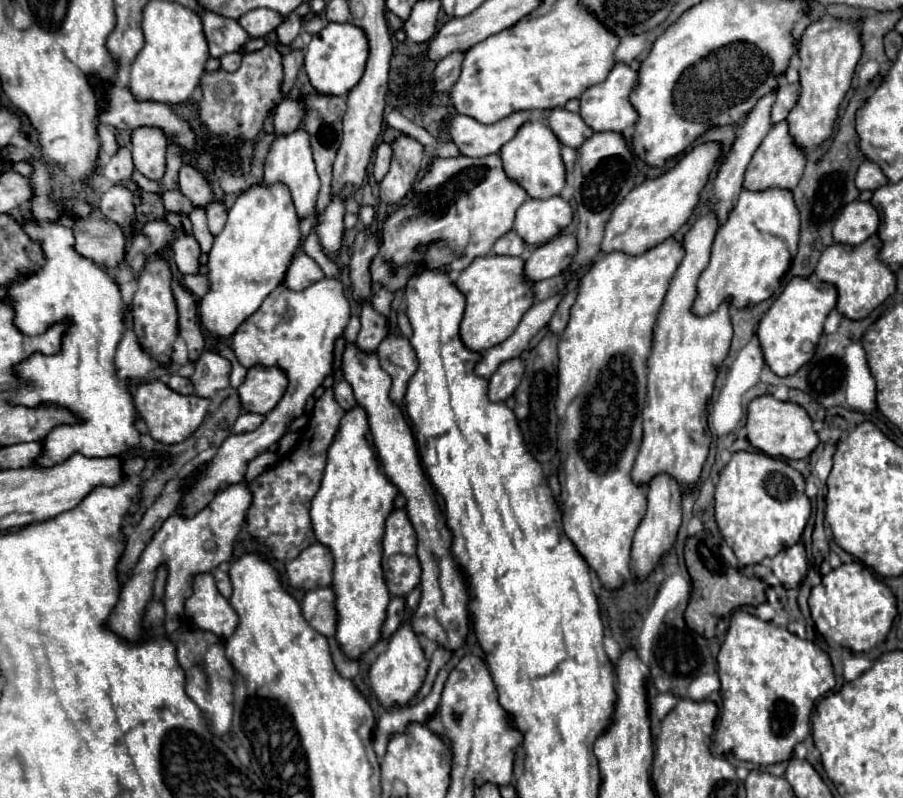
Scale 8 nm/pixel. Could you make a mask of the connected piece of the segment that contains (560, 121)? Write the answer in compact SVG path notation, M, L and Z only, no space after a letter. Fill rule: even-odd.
M553 108L549 114L549 128L559 138L561 144L567 144L571 148L579 148L593 130L583 122L583 118L575 112L569 112L565 108Z

